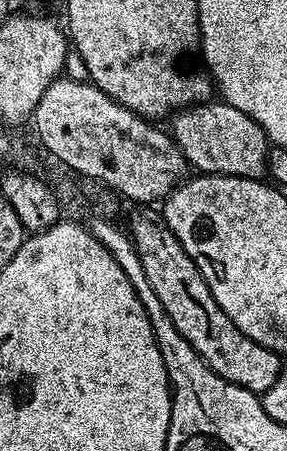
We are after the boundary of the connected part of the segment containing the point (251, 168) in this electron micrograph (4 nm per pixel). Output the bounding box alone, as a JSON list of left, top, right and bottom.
[169,99,269,178]

